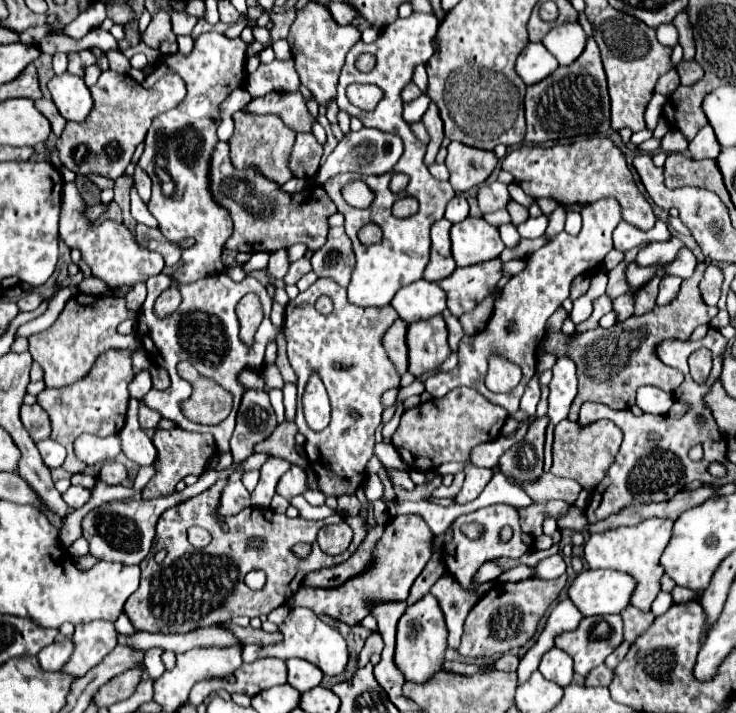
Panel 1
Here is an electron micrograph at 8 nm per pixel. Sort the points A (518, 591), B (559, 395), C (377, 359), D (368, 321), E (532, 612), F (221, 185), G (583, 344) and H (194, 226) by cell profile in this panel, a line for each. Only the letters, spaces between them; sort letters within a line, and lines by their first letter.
A E
B
C D
F
G
H

